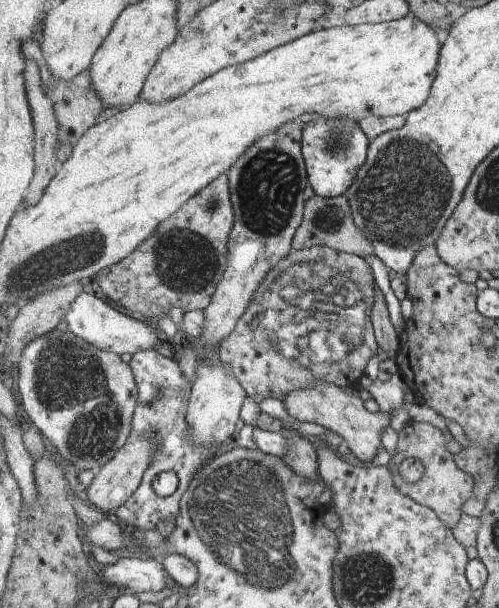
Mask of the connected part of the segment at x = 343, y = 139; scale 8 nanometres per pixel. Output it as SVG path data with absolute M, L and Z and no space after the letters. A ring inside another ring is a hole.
M317 115L316 119L308 122L303 131L303 156L313 193L325 198L346 194L367 162L370 144L371 139L359 121L351 117L330 119Z

